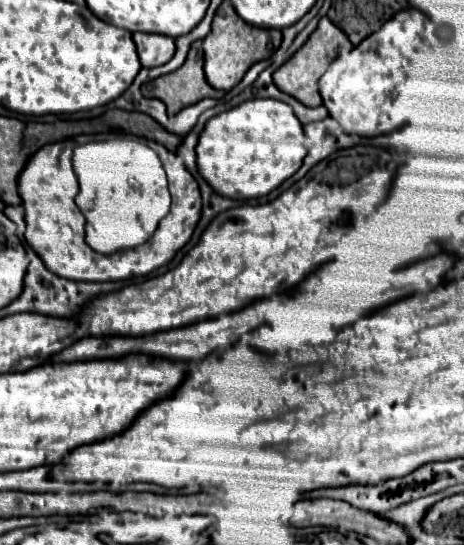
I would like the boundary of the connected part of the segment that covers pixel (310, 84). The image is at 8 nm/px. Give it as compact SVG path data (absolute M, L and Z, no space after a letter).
M322 17L320 23L318 23L318 29L310 35L310 39L272 75L274 85L280 91L286 91L288 95L294 95L294 99L298 99L306 107L322 105L322 97L318 93L318 79L324 75L324 71L334 61L334 57L338 55L340 49L350 51L352 43L348 41L348 37L334 23L330 23L328 17Z

